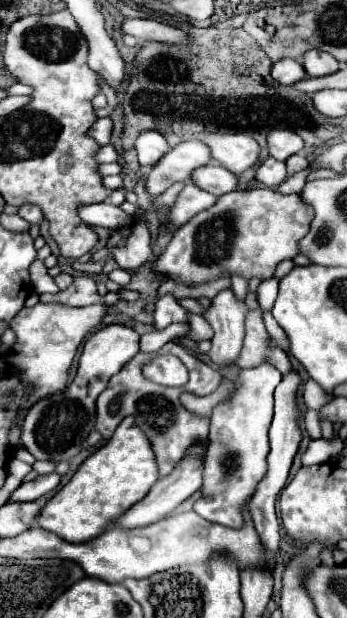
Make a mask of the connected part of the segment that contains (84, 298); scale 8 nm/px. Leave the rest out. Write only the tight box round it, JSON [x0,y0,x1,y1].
[39,278,119,308]

